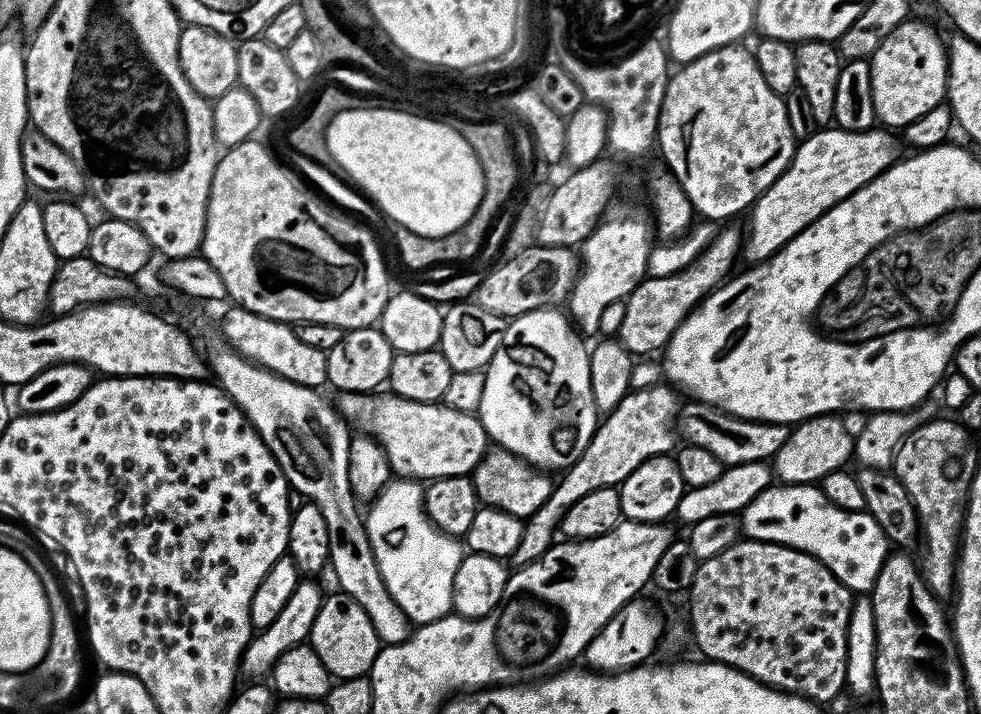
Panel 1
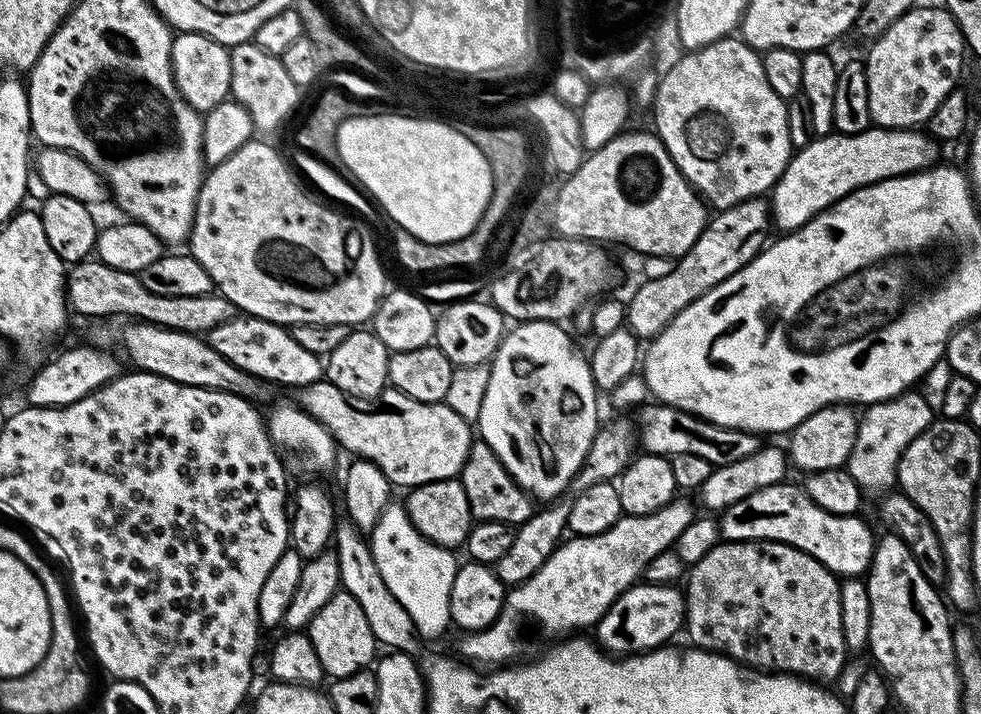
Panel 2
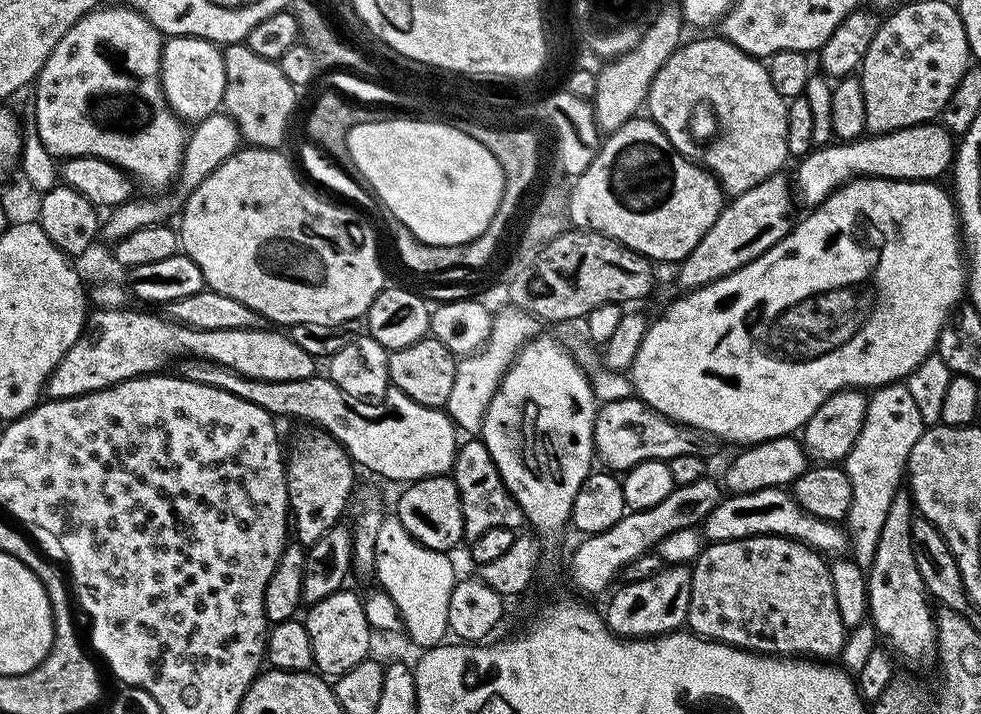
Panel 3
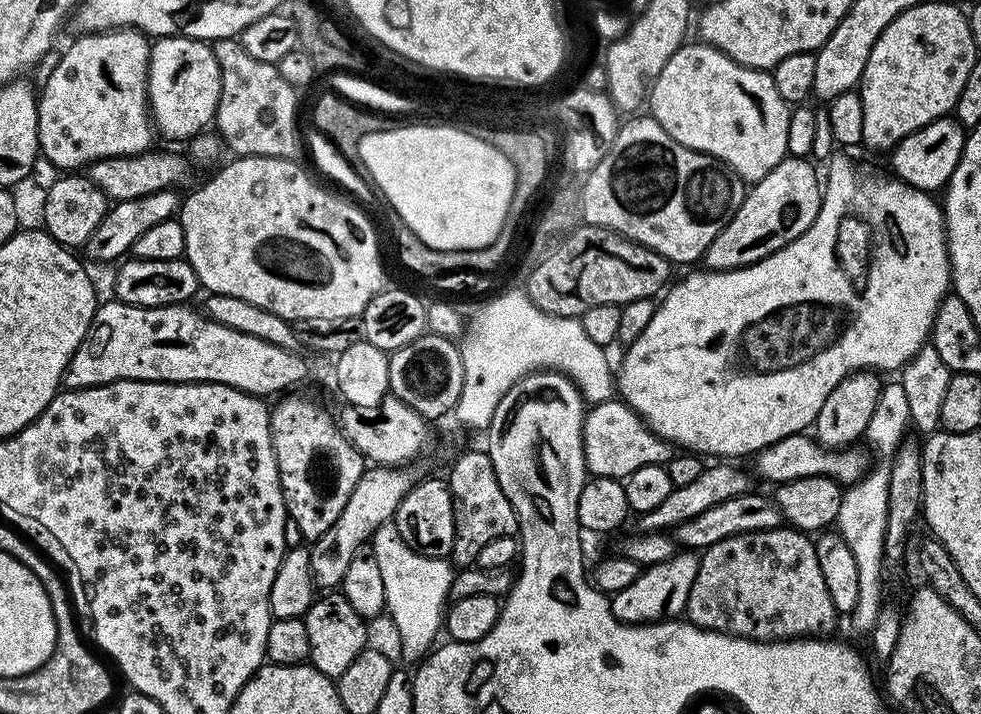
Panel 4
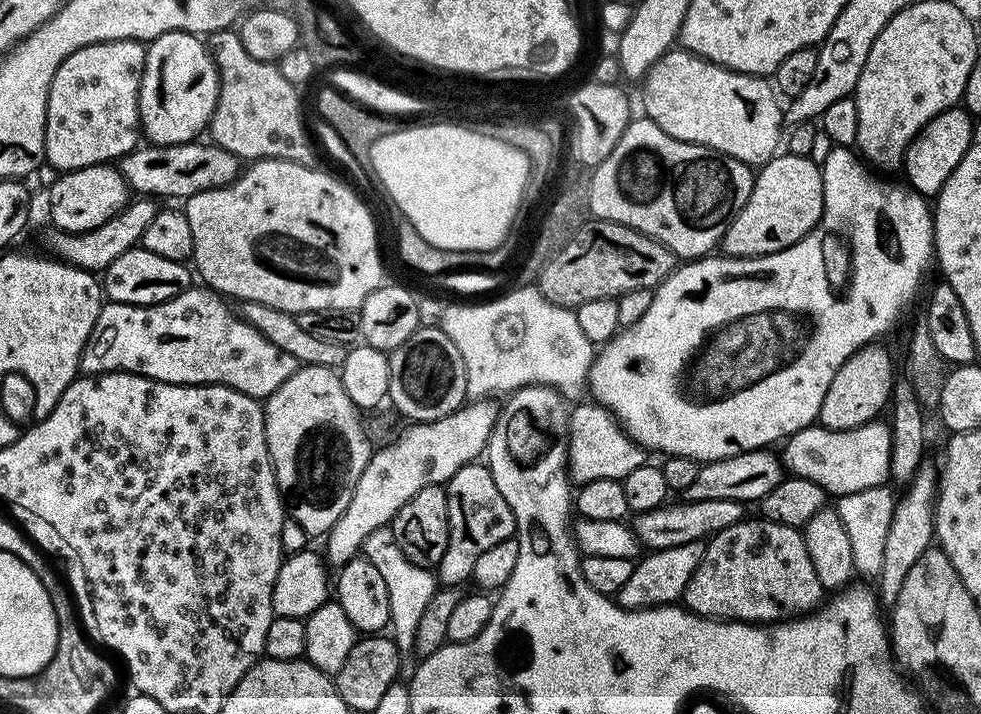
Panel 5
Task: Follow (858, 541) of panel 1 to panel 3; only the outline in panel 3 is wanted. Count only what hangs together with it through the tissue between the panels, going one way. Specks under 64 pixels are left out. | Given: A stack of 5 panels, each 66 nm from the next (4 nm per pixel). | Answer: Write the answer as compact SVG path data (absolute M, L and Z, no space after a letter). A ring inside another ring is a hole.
M769 486L762 490L732 494L727 498L721 499L713 512L704 520L702 532L705 537L708 535L709 537L707 539L712 542L745 540L751 536L787 536L809 546L816 546L819 545L819 540L824 540L828 536L828 532L824 528L827 528L825 521L808 515L808 513L796 503L796 498L791 491L786 490L786 492L783 492L780 488Z

